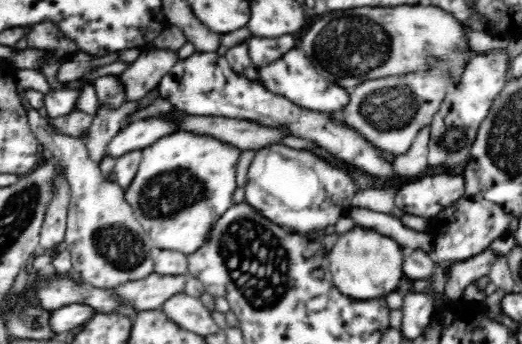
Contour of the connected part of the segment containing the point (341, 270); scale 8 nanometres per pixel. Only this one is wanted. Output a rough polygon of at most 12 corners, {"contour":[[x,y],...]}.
{"contour":[[355,226],[330,250],[342,294],[386,296],[404,276],[393,238]]}

